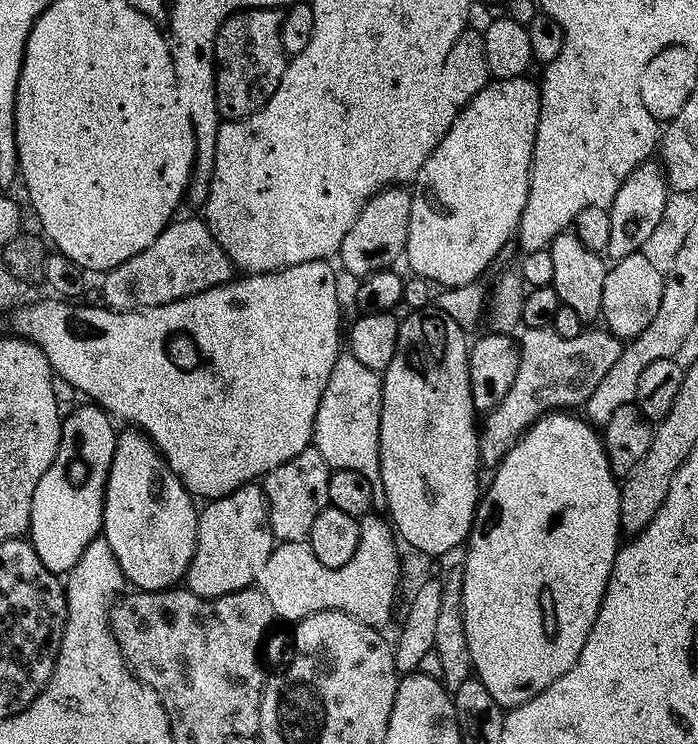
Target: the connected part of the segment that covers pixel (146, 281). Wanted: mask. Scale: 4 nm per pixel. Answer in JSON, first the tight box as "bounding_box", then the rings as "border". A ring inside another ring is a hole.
{"bounding_box":[103,215,218,312],"border":[[[199,215],[192,216],[189,220],[180,219],[173,219],[162,230],[162,234],[158,234],[158,238],[154,238],[154,242],[146,246],[146,250],[134,254],[134,258],[126,258],[126,262],[103,273],[103,303],[107,307],[117,312],[137,312],[205,292],[218,283],[218,249],[207,222]]]}

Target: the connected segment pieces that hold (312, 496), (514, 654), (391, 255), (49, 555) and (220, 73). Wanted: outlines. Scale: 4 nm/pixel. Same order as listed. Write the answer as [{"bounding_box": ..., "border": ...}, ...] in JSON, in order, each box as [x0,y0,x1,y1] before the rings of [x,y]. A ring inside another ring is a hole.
[{"bounding_box":[262,446,331,543],"border":[[[309,446],[289,462],[278,466],[263,477],[262,487],[269,505],[269,524],[272,535],[281,543],[305,541],[311,532],[314,518],[328,503],[331,469],[315,446]]]},{"bounding_box":[462,410,622,710],"border":[[[557,410],[548,413],[546,416],[541,416],[540,419],[535,420],[527,432],[521,436],[519,442],[508,451],[499,464],[495,465],[492,476],[492,481],[487,481],[486,487],[483,489],[479,504],[476,505],[476,517],[472,523],[472,531],[468,533],[466,541],[466,549],[468,553],[464,556],[464,565],[462,571],[464,573],[464,581],[462,582],[462,610],[464,611],[464,625],[466,626],[466,646],[470,646],[470,658],[472,659],[472,671],[475,678],[482,682],[490,690],[490,695],[495,702],[500,704],[504,710],[510,708],[517,708],[520,704],[530,702],[530,698],[534,698],[538,694],[542,694],[542,690],[546,690],[546,686],[554,686],[554,682],[558,682],[558,678],[562,678],[562,674],[566,674],[566,670],[570,670],[570,666],[574,666],[574,662],[578,662],[578,658],[582,654],[582,646],[586,646],[586,638],[590,634],[590,630],[594,626],[594,618],[598,618],[598,610],[602,606],[602,598],[604,591],[608,585],[608,579],[612,573],[612,567],[616,561],[616,553],[622,547],[622,529],[620,526],[620,484],[617,477],[613,475],[611,470],[611,462],[608,460],[608,452],[605,448],[605,441],[602,439],[601,433],[597,431],[593,425],[589,424],[587,419],[581,418],[579,415],[573,414],[568,410]]]},{"bounding_box":[338,186,412,278],"border":[[[389,186],[375,192],[368,200],[368,204],[358,214],[358,218],[354,222],[354,226],[350,226],[350,230],[346,230],[346,238],[342,238],[342,246],[338,253],[339,267],[349,272],[355,278],[363,278],[381,272],[384,268],[392,268],[395,260],[405,255],[408,246],[408,227],[410,226],[410,202],[412,201],[412,193],[404,186]]]},{"bounding_box":[30,402,118,574],"border":[[[84,402],[81,408],[63,417],[60,445],[54,454],[54,462],[50,462],[46,474],[42,474],[32,499],[30,543],[38,558],[42,558],[42,566],[46,566],[46,570],[57,574],[71,572],[78,558],[82,558],[82,550],[86,550],[86,546],[101,535],[104,526],[104,488],[108,485],[108,471],[118,435],[117,429],[112,429],[112,424],[113,417],[92,402]]]},{"bounding_box":[216,8,289,121],"border":[[[245,8],[224,21],[216,39],[216,105],[225,121],[244,120],[278,90],[289,57],[282,46],[281,13],[275,8]]]}]

